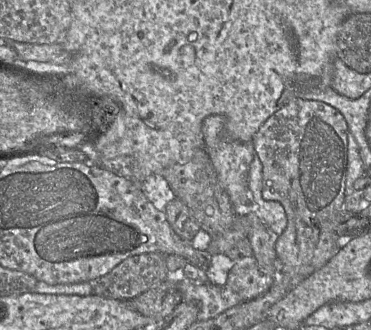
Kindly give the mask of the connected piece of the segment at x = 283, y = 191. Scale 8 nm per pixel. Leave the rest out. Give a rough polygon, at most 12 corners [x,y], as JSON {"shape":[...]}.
{"shape":[[297,98],[253,138],[288,290],[341,249],[348,132]]}

